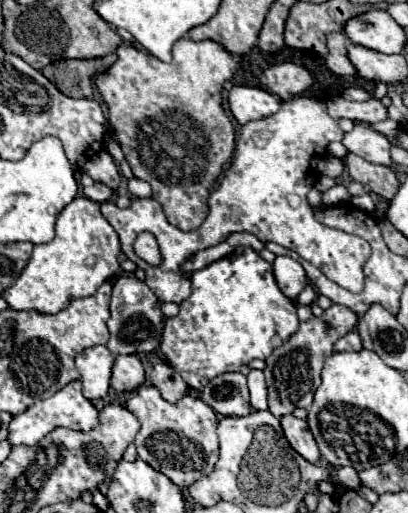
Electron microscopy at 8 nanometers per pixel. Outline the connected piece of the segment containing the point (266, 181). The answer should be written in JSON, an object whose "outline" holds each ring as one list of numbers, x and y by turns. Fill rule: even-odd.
{"outline":[[302,95,298,99,290,99,290,103,282,103,282,109,276,115,250,121,242,127,240,137,236,139,232,165,220,185,211,191,208,216,196,231,180,231,178,227,170,225,162,205,156,199,134,197,132,205,126,209,106,201,102,203,102,215,118,231,122,251,128,255,128,259,146,271,146,285,154,291,160,303,172,301,180,305,190,295,190,277,184,277,182,273,184,261,196,251,212,247,236,231,248,231,262,243,274,241,296,251,302,259,316,265,328,279,348,291,358,293,364,287,362,267,370,257,370,245,362,237,318,223,312,207,306,201,308,191,318,179,318,161,326,155,328,143,340,141,342,135,344,131,328,115,326,105],[144,231,152,233,158,241,162,261,156,267,148,265,134,253,132,245]]}

